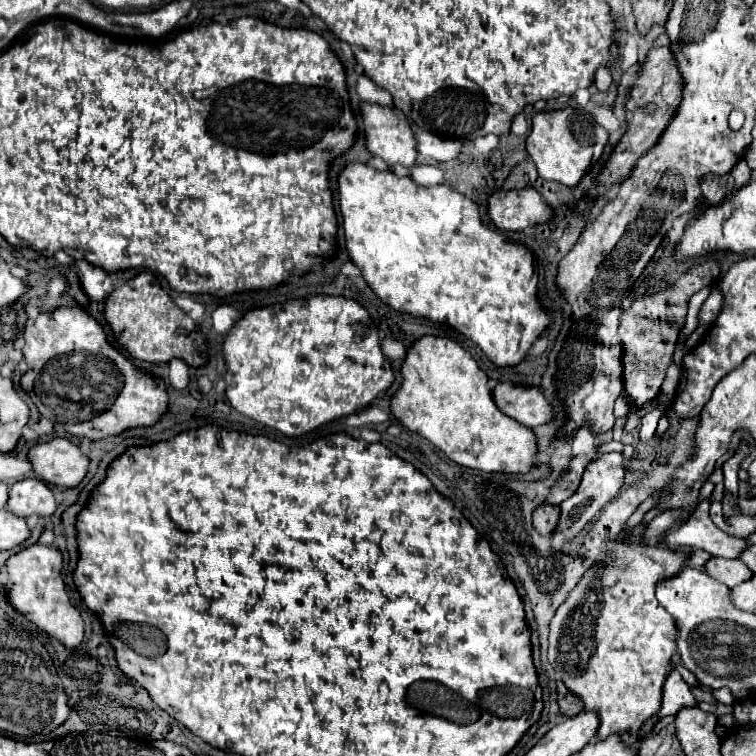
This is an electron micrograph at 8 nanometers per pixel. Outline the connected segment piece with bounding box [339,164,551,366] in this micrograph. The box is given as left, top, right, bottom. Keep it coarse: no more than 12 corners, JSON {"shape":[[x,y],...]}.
{"shape":[[349,164],[347,252],[497,366],[551,326],[533,252],[461,192]]}

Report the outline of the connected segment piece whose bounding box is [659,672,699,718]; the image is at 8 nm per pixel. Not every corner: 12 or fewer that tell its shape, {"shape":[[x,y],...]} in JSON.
{"shape":[[671,672],[659,716],[697,706],[687,682]]}

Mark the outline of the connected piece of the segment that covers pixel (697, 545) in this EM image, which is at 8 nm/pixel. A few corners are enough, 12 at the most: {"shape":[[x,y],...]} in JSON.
{"shape":[[709,500],[667,534],[671,546],[739,558],[745,538],[729,536],[709,518]]}

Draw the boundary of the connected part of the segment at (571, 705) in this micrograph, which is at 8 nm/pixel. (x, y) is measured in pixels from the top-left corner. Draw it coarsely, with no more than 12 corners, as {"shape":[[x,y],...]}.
{"shape":[[563,682],[557,684],[557,698],[565,716],[579,714],[583,700]]}

